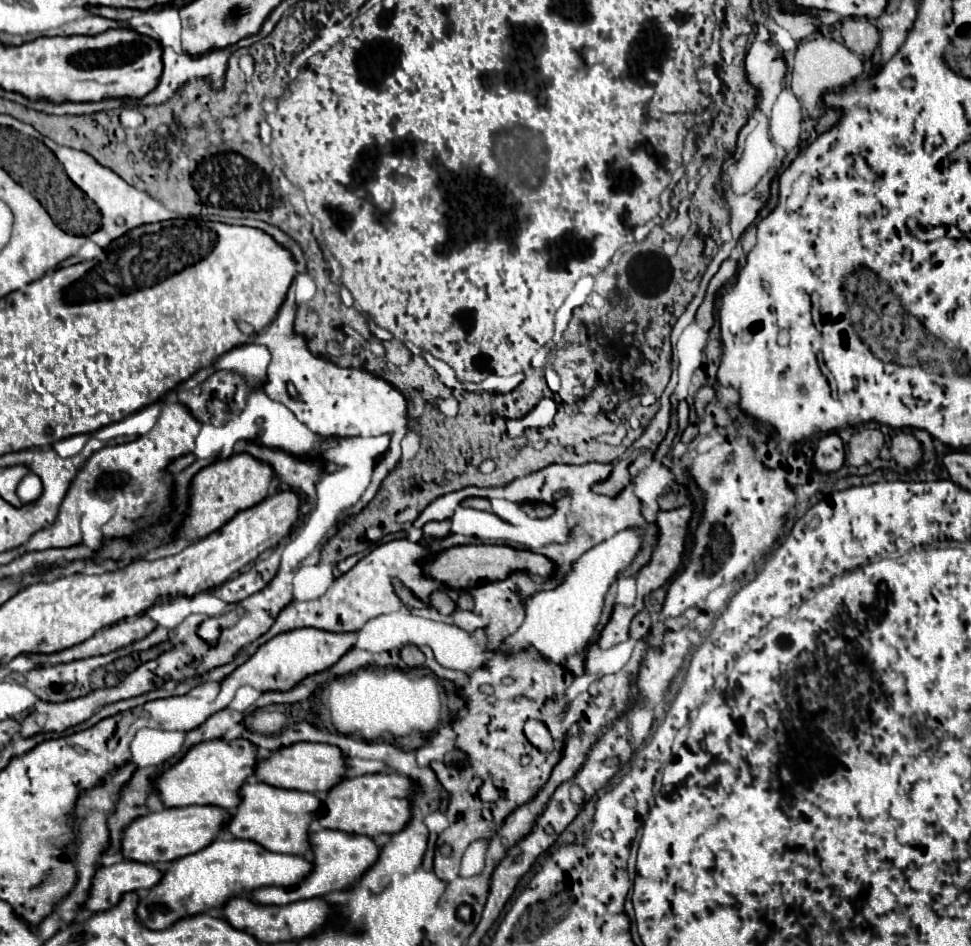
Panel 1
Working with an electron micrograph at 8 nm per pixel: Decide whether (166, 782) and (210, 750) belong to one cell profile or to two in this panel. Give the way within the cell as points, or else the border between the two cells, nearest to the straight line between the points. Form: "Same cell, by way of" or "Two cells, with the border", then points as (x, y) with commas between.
Same cell, by way of (188, 763)

